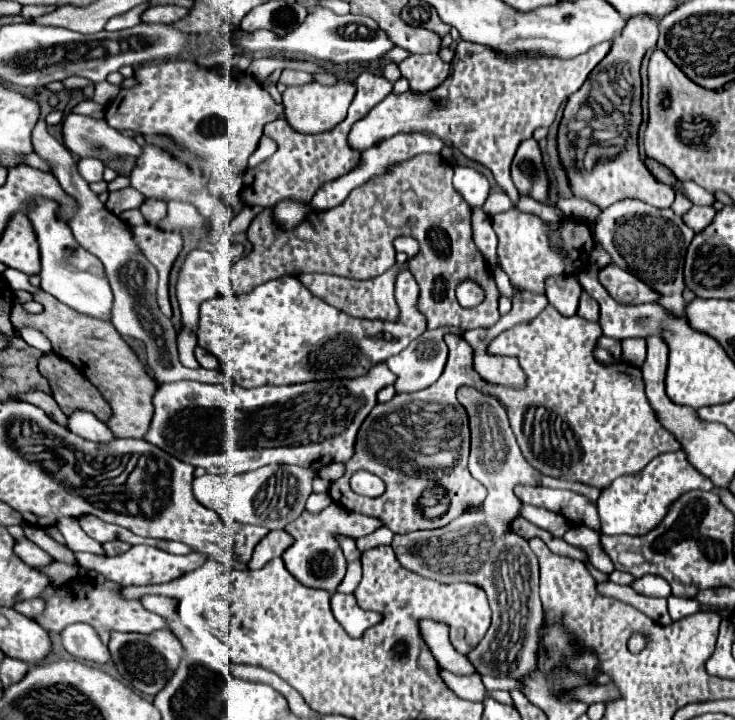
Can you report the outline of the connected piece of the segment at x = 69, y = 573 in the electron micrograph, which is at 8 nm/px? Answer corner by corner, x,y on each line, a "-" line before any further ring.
54,562
46,568
42,568
42,572
50,578
52,584
60,584
60,582
68,582
70,578
76,576
76,568
64,564
64,562

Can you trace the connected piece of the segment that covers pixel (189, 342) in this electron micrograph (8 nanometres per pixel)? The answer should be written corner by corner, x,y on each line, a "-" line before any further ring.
180,330
178,332
178,352
180,352
180,362
187,368
200,367
194,358
194,348
196,348
196,336
186,336

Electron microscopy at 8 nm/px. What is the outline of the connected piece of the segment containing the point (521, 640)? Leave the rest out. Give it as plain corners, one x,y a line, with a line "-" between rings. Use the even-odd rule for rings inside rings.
462,388
458,392
458,400
470,416
472,450
468,470
480,484
486,486
488,496
480,512
464,514
444,528
394,534
392,548
406,570
424,578
432,578
442,584
468,582
480,586
492,608
492,624
482,642
468,654
468,660
482,676
512,676
516,680
524,680
524,676
532,676
538,668
538,632
544,624
544,616
538,596
538,558
530,550
528,542
508,528
508,524
520,516
522,508
522,500
514,496
514,488
520,484
566,488
588,496
592,502
596,502
600,490
580,482
548,478
532,468
516,444
504,406
496,398
480,394
474,388

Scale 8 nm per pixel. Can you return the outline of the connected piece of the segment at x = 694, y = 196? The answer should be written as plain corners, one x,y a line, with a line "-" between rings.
680,182
680,186
684,188
686,196
688,196
694,204
714,204
714,202
716,202
714,194
706,192
704,188
700,188
700,186
692,184
692,182

